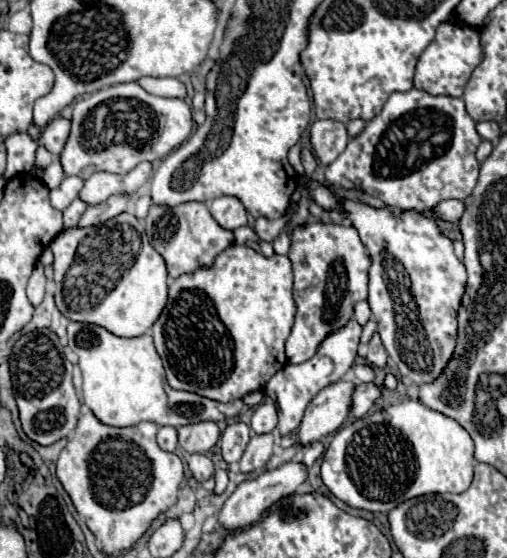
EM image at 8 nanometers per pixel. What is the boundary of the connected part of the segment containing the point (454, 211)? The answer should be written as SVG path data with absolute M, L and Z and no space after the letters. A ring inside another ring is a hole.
M448 199L448 201L442 201L434 207L434 211L442 217L442 219L448 219L448 221L458 221L462 211L464 211L464 203L456 201L456 199Z

